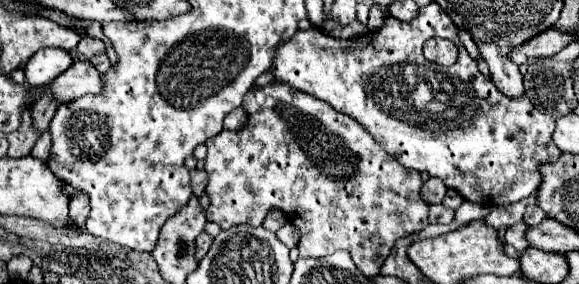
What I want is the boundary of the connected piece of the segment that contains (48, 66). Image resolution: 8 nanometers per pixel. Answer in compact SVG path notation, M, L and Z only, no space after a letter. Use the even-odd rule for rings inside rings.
M43 48L25 64L25 80L31 88L43 88L61 76L71 64L73 58L69 52L63 52L59 48Z

